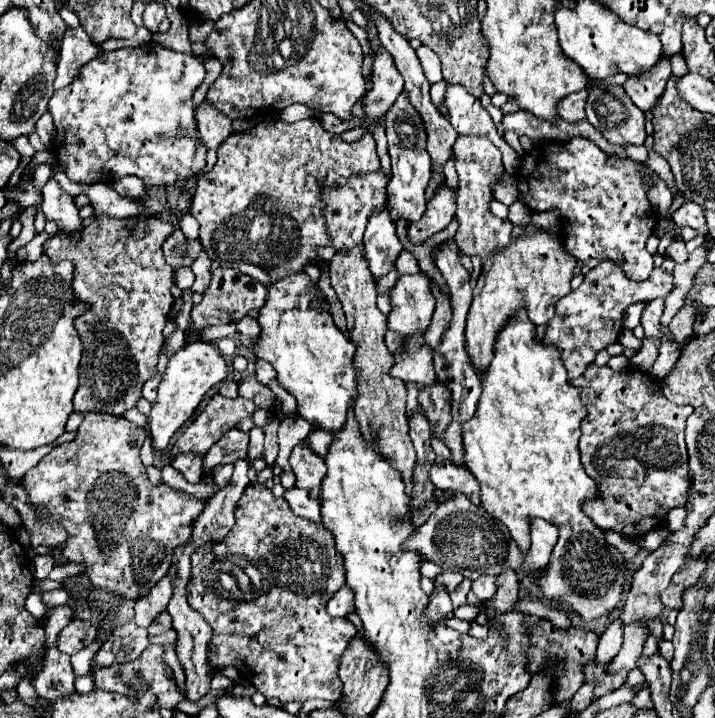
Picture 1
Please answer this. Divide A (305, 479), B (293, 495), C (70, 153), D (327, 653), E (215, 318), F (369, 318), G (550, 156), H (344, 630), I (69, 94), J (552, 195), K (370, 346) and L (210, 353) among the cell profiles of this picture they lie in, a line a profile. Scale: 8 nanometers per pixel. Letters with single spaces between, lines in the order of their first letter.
A
B
C I
D H
E
F K
G J
L

